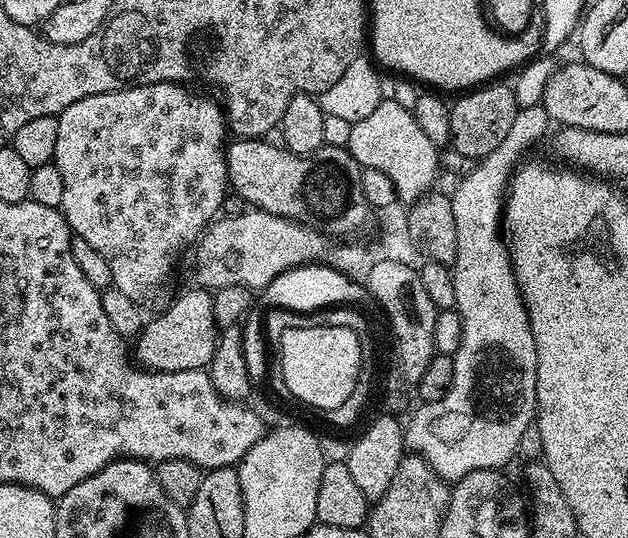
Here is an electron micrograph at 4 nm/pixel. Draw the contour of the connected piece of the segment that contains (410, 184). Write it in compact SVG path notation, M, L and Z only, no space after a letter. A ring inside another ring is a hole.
M384 99L376 107L376 111L372 111L372 115L364 115L364 119L353 122L349 126L350 134L344 140L345 148L349 149L359 166L362 169L368 167L376 167L376 171L384 171L384 175L388 175L388 179L392 179L392 187L396 187L399 202L403 206L409 207L415 201L421 201L427 193L435 188L434 180L438 177L438 153L439 146L432 143L432 139L428 139L428 135L424 135L424 131L420 131L420 123L416 123L413 112L409 108L406 109L398 101L390 101Z

